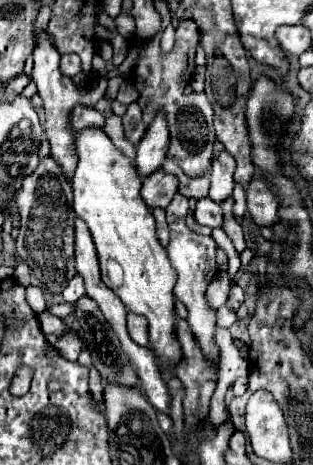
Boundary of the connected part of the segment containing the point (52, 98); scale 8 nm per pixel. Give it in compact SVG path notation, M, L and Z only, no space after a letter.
M48 30L38 32L38 40L36 40L36 46L34 46L34 70L32 70L30 78L36 82L38 94L44 100L44 110L46 110L44 130L46 130L46 138L48 138L48 142L52 146L52 158L62 166L66 178L70 180L72 174L74 174L74 166L76 166L76 154L74 154L74 130L68 128L68 114L70 114L74 104L90 105L100 100L105 95L108 80L100 79L95 81L92 84L92 90L86 96L82 96L78 94L74 80L66 78L64 74L60 74L60 66L58 66L60 58L62 56L60 56L58 48L54 46L52 36L48 34Z

